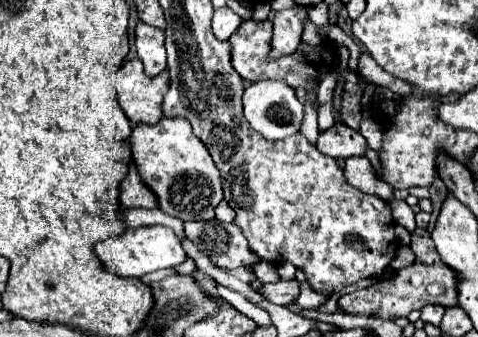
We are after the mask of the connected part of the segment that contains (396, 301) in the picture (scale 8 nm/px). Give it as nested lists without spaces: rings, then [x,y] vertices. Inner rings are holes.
[[[417,227],[411,233],[411,245],[413,251],[417,251],[417,261],[411,267],[399,269],[395,277],[379,281],[375,285],[371,285],[369,289],[363,291],[355,291],[349,295],[341,295],[337,305],[343,313],[349,315],[363,315],[363,317],[379,317],[383,321],[395,321],[397,317],[407,317],[411,311],[415,309],[423,309],[429,303],[435,305],[443,305],[443,307],[451,307],[457,305],[457,297],[459,297],[459,275],[441,261],[435,243],[431,239],[431,233],[427,229]],[[417,275],[417,283],[413,283],[413,277]]]

